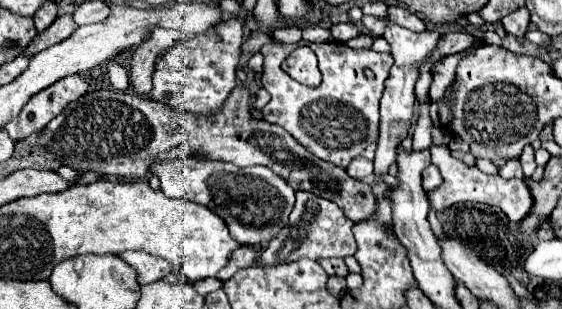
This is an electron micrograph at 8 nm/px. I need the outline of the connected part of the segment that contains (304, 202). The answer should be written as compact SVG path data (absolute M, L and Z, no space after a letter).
M296 191L296 203L294 209L290 213L290 229L292 231L282 231L278 233L272 243L268 243L268 247L264 249L260 263L256 263L258 267L268 267L268 265L278 265L278 263L290 263L290 261L298 261L302 257L318 261L324 257L348 257L356 253L356 241L352 235L352 221L342 215L340 207L336 207L336 203L318 197L314 193L308 191Z

